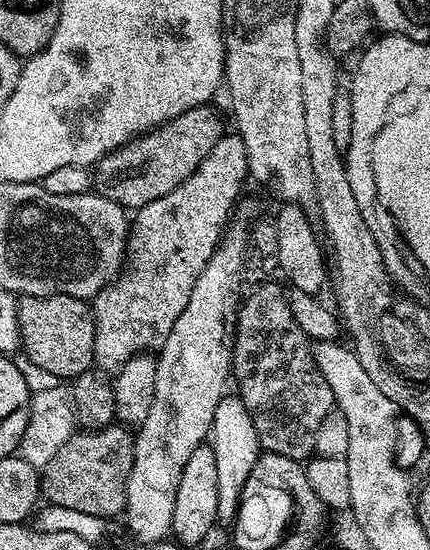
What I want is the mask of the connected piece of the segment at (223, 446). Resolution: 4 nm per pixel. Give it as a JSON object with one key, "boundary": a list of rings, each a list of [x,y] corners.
{"boundary":[[[225,395],[218,403],[218,407],[214,411],[210,444],[214,451],[214,459],[218,459],[220,468],[218,518],[221,522],[228,523],[236,516],[240,492],[262,454],[260,440],[254,431],[254,419],[250,419],[250,411],[246,411],[246,403],[242,403],[239,395]]]}

